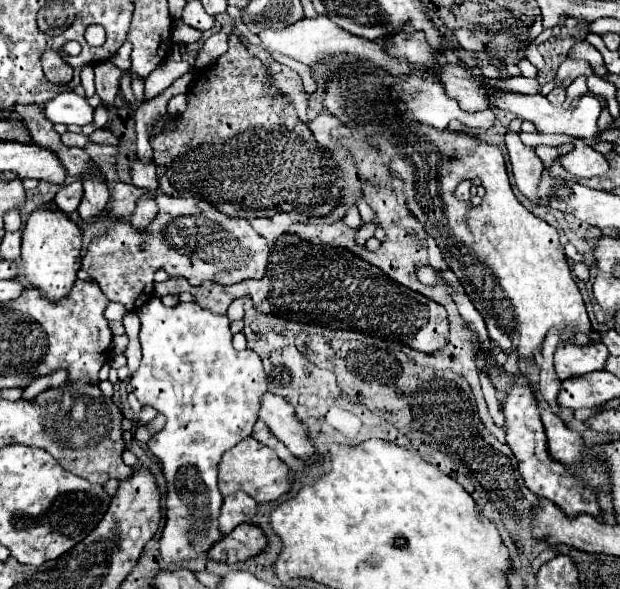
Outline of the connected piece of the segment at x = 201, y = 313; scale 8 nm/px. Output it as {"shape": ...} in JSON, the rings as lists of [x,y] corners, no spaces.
{"shape":[[[152,297],[138,309],[138,317],[142,321],[142,361],[132,375],[134,395],[142,405],[150,405],[166,415],[164,429],[148,441],[150,451],[162,461],[166,477],[166,525],[160,539],[160,555],[166,563],[208,559],[212,545],[224,537],[218,527],[220,505],[224,501],[216,483],[218,463],[228,449],[252,435],[260,411],[260,397],[268,391],[266,373],[258,353],[250,349],[236,351],[232,347],[230,319],[226,315],[216,315],[198,303],[166,307],[160,297]]]}

